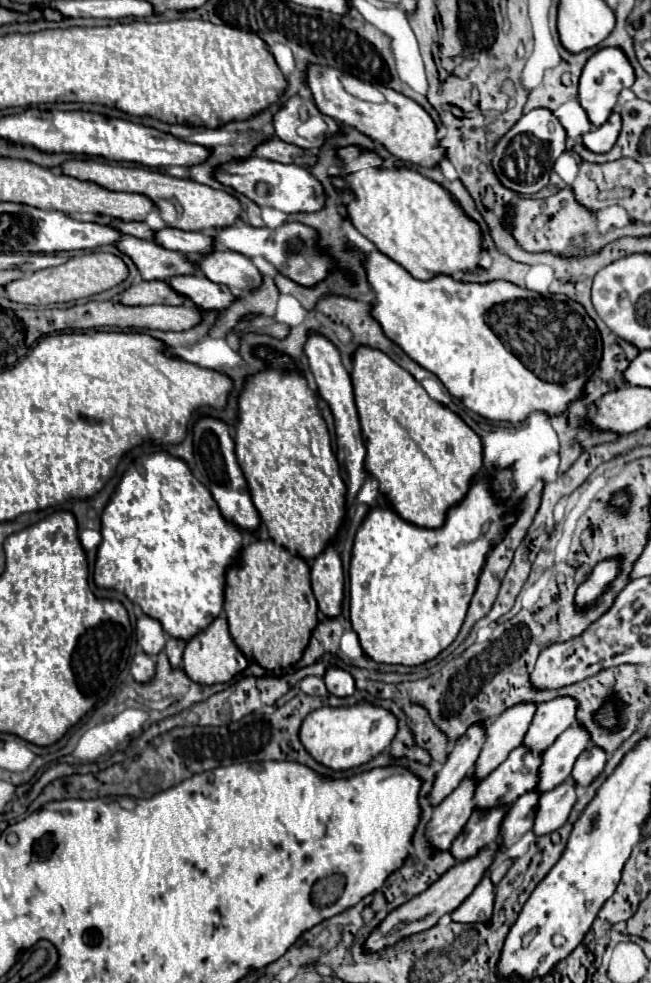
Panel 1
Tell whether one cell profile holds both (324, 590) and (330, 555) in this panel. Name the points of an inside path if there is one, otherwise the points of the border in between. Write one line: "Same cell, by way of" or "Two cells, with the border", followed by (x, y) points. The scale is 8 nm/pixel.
Same cell, by way of (330, 579)

